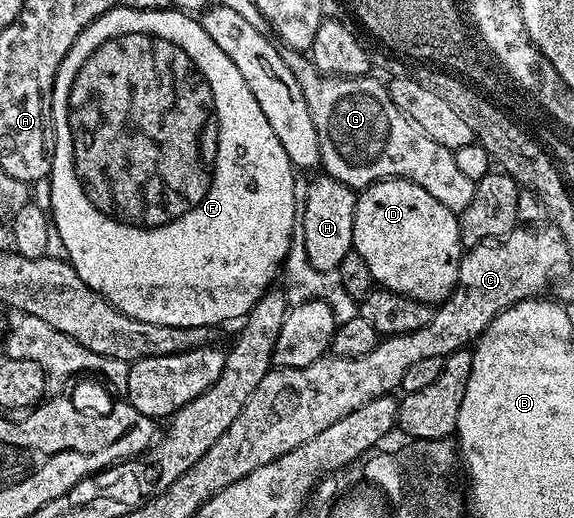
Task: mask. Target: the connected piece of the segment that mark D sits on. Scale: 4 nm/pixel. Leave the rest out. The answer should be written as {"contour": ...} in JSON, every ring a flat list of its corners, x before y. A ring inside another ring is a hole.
{"contour":[[383,179,358,192,353,213,354,251,365,257,376,284,408,295,422,303,438,305,455,292,465,250,459,236,459,217,445,209,437,197,408,179]]}

